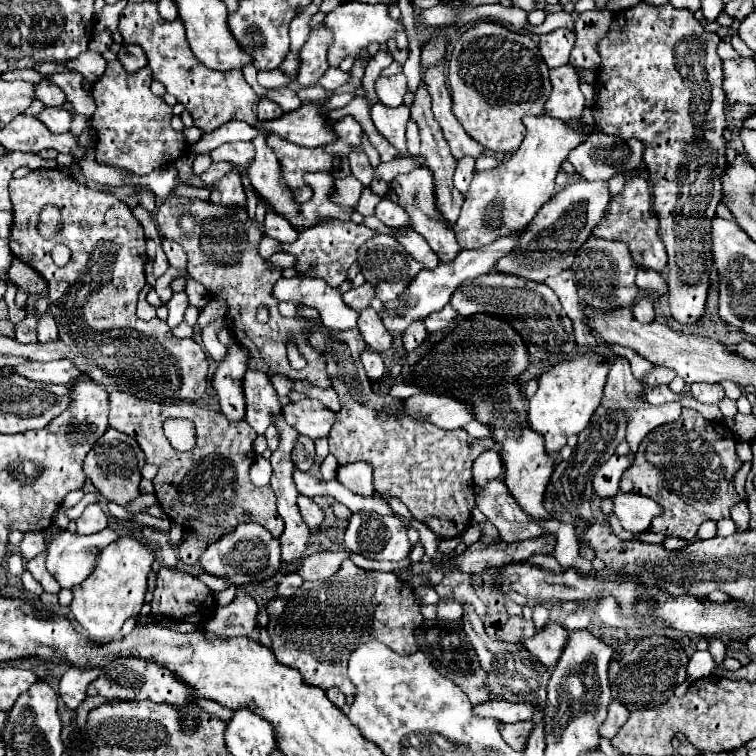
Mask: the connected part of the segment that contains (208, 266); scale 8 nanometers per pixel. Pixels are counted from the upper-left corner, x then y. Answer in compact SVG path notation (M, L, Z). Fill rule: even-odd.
M171 194L167 196L167 200L159 204L157 226L163 238L175 240L183 246L189 258L189 274L207 288L211 298L223 300L227 304L225 322L233 330L235 340L249 350L249 362L247 362L249 370L261 370L267 376L283 374L289 376L291 380L309 380L309 384L319 388L331 386L331 378L325 370L327 366L325 356L319 350L313 350L313 346L297 340L299 348L307 358L307 366L303 370L295 370L287 362L287 338L289 336L295 338L301 326L311 330L313 322L303 322L299 318L285 318L279 314L277 310L279 300L273 296L273 286L283 274L281 268L273 266L271 262L259 256L259 242L263 238L261 222L257 222L257 218L249 218L247 206L213 206L213 202L209 200L205 202L193 198L177 198L175 194ZM183 212L189 212L195 218L195 230L191 234L185 234L179 228L177 220ZM259 306L269 308L271 316L269 322L265 324L259 324L255 320L255 310Z

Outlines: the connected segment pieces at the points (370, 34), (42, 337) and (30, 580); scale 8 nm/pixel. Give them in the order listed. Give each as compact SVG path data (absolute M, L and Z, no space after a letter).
M345 2L337 10L329 12L325 22L333 30L333 44L329 48L329 64L339 66L345 56L359 56L361 48L367 48L371 42L385 44L389 38L395 38L399 30L403 30L401 20L393 20L385 4L363 4L363 2Z
M47 312L45 316L41 316L37 332L39 332L39 342L51 342L51 340L57 340L57 334L59 334L57 322L55 322L55 318L53 318L49 312Z
M23 572L23 576L21 576L21 580L23 580L23 586L25 586L25 590L27 592L31 592L35 598L39 598L41 594L43 594L43 588L41 588L41 584L31 576L31 572Z

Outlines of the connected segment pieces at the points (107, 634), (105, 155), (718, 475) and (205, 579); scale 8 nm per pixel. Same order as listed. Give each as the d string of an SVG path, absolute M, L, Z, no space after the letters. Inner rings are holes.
M123 536L105 550L101 550L97 568L81 586L73 588L71 602L71 612L75 620L87 630L89 638L99 644L123 638L121 626L141 612L143 598L147 592L147 574L151 572L153 560L155 552L129 536Z
M119 60L107 64L105 74L93 86L97 112L91 118L91 128L97 136L97 162L127 168L135 174L149 174L155 168L173 164L185 154L185 140L181 132L171 128L173 108L163 98L151 92L153 74L149 66L127 72Z
M683 408L679 420L665 424L665 426L659 426L645 436L645 440L641 442L641 446L637 450L633 464L621 476L619 490L645 494L661 504L663 512L657 518L653 518L653 522L651 522L653 532L659 532L665 536L677 536L683 540L693 540L697 528L705 520L729 518L731 506L735 506L741 500L739 494L735 492L735 486L733 486L733 476L737 474L737 470L743 464L737 458L735 446L737 446L737 438L723 422L705 420L699 412L695 412L691 408Z
M199 572L195 578L199 578L211 592L221 592L221 590L225 590L227 586L225 586L225 582L221 582L221 578L217 578L217 576L211 576L211 574L205 574L205 572Z

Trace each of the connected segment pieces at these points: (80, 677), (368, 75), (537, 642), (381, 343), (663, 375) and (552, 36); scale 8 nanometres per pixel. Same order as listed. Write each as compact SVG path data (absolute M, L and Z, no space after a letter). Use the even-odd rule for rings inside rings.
M69 668L61 682L59 682L59 694L63 698L63 702L69 708L77 708L85 696L87 696L87 686L101 674L101 668L89 668L89 670L81 670L81 668Z
M378 51L368 63L362 79L362 86L366 91L365 97L370 107L379 101L374 88L375 81L380 76L381 71L388 67L392 61L390 52Z
M549 624L541 634L535 634L533 638L523 640L525 648L547 668L557 664L557 658L561 656L561 650L565 648L565 642L569 638L569 632L563 630L557 624Z
M367 308L359 316L359 330L365 338L365 344L371 350L385 350L391 346L391 336L385 330L385 324L379 320L377 312L373 308ZM377 342L377 344L375 344Z
M655 366L653 372L647 374L647 382L653 384L653 386L657 386L657 384L669 384L673 378L675 378L673 370L669 370L669 368L661 368L661 366Z
M559 28L549 34L543 34L539 38L539 50L541 50L541 56L547 62L547 66L557 68L557 66L567 64L569 54L575 46L575 40L577 40L577 36L569 28Z

